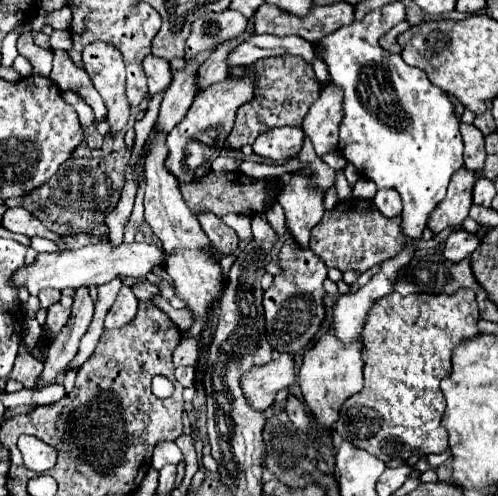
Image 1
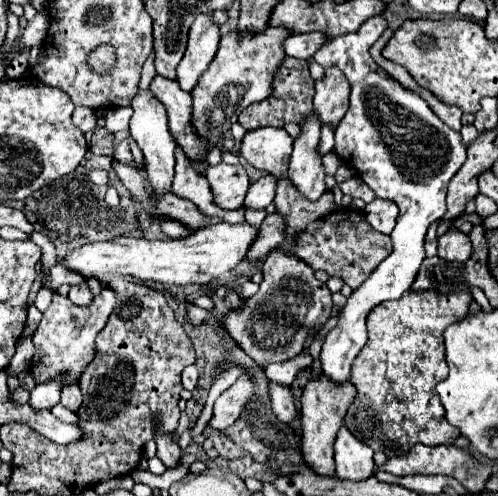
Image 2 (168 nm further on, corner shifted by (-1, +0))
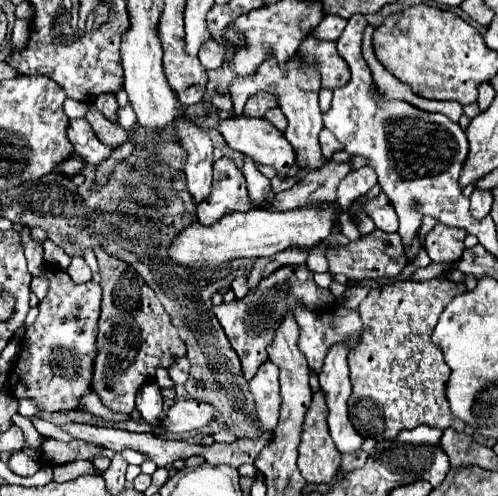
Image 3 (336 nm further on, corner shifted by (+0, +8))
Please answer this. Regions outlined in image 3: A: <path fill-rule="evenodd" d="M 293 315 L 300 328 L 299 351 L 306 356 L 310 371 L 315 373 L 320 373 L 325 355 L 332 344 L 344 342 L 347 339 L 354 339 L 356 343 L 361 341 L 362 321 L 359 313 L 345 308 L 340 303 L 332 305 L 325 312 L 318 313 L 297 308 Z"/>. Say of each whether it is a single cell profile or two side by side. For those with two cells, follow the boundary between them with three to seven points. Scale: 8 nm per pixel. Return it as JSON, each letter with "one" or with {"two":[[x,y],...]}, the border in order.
{"A":"one"}

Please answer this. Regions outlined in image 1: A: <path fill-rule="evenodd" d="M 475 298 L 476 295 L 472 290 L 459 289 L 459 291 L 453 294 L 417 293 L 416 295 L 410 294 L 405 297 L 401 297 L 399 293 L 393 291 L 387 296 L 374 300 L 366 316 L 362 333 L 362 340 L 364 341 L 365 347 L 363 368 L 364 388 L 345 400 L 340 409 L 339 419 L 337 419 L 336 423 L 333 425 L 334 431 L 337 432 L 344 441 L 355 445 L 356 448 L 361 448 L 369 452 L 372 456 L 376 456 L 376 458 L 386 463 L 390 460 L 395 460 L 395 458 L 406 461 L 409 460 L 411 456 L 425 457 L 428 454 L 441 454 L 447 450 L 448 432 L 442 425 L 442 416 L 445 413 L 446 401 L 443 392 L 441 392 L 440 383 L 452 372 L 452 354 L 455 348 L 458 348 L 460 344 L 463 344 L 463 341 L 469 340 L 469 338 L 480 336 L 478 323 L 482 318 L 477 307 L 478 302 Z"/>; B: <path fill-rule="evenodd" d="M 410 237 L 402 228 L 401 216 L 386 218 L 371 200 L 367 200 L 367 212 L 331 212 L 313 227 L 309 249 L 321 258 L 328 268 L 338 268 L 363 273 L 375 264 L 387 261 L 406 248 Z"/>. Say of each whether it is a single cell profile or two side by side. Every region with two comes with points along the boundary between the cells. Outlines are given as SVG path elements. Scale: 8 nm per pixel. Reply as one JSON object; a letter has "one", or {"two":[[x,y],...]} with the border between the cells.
{"A":"one","B":"one"}

